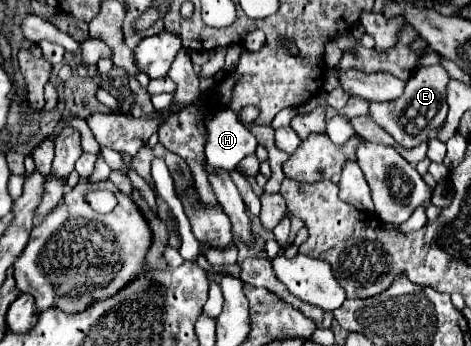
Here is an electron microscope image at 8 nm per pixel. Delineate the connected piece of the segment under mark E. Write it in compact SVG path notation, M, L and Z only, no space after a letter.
M441 64L421 66L407 80L405 90L399 98L391 102L369 102L369 116L385 132L389 132L401 146L413 148L421 144L423 140L427 140L433 128L439 128L445 122L447 108L449 108L447 106L447 82L449 82L449 74Z

